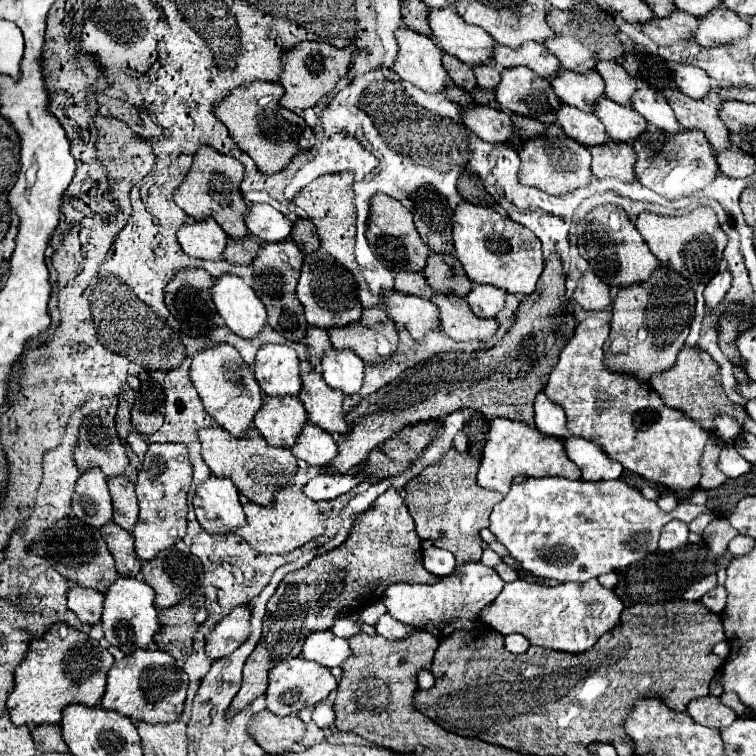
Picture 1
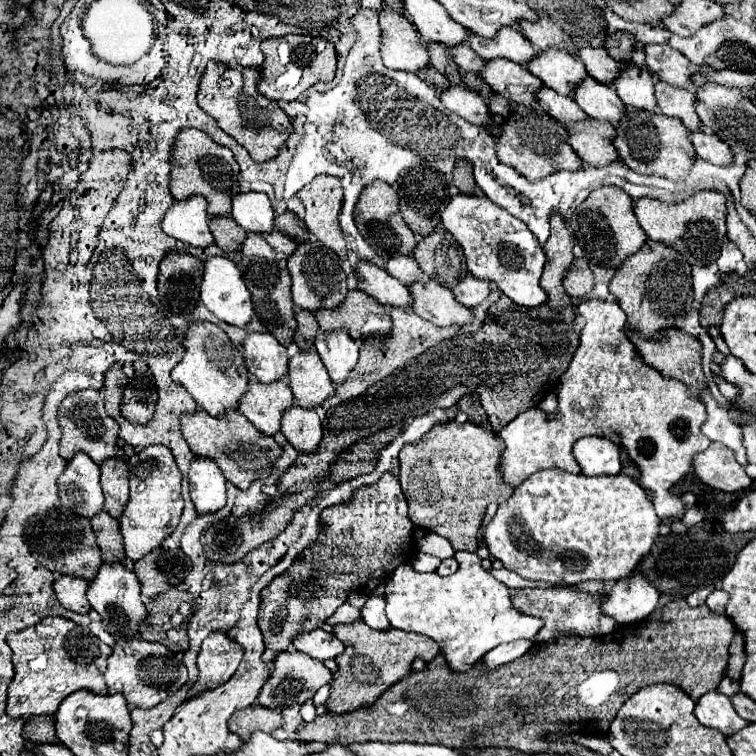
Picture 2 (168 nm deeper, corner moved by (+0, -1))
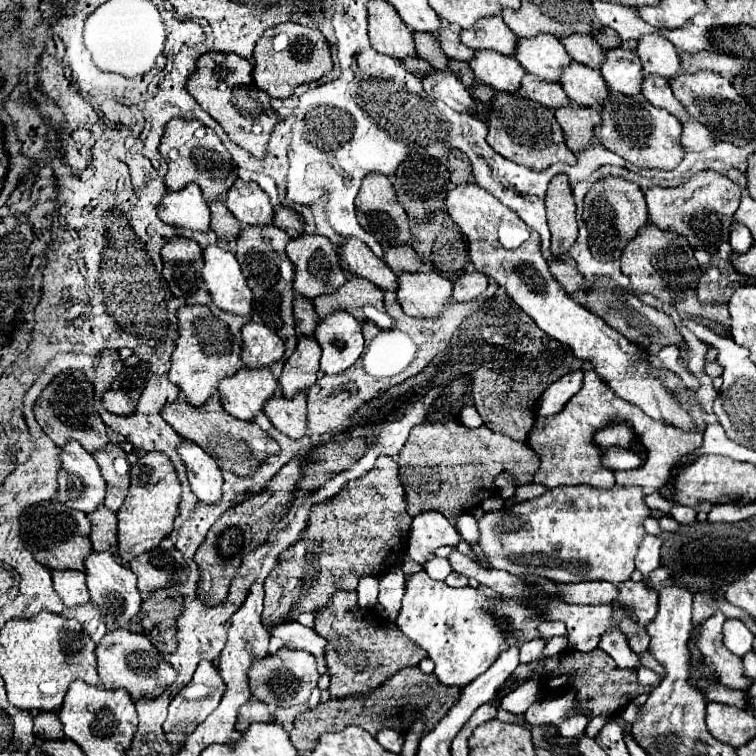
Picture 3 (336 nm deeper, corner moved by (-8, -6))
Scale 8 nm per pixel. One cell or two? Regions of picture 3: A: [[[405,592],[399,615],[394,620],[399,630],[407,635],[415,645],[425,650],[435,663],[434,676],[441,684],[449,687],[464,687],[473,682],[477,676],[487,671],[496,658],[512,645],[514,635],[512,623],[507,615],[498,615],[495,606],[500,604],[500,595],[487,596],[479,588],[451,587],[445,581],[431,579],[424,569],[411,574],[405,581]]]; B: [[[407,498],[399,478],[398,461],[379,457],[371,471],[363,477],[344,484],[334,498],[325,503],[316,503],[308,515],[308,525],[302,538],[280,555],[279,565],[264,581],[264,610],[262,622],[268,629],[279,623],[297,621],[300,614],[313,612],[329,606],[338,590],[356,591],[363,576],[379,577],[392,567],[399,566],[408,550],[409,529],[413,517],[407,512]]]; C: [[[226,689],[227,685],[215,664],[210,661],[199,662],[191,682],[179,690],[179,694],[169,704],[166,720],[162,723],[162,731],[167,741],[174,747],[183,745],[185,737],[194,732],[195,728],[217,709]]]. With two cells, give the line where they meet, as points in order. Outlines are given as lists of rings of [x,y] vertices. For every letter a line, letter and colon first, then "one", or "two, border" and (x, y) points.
A: one
B: one
C: one

